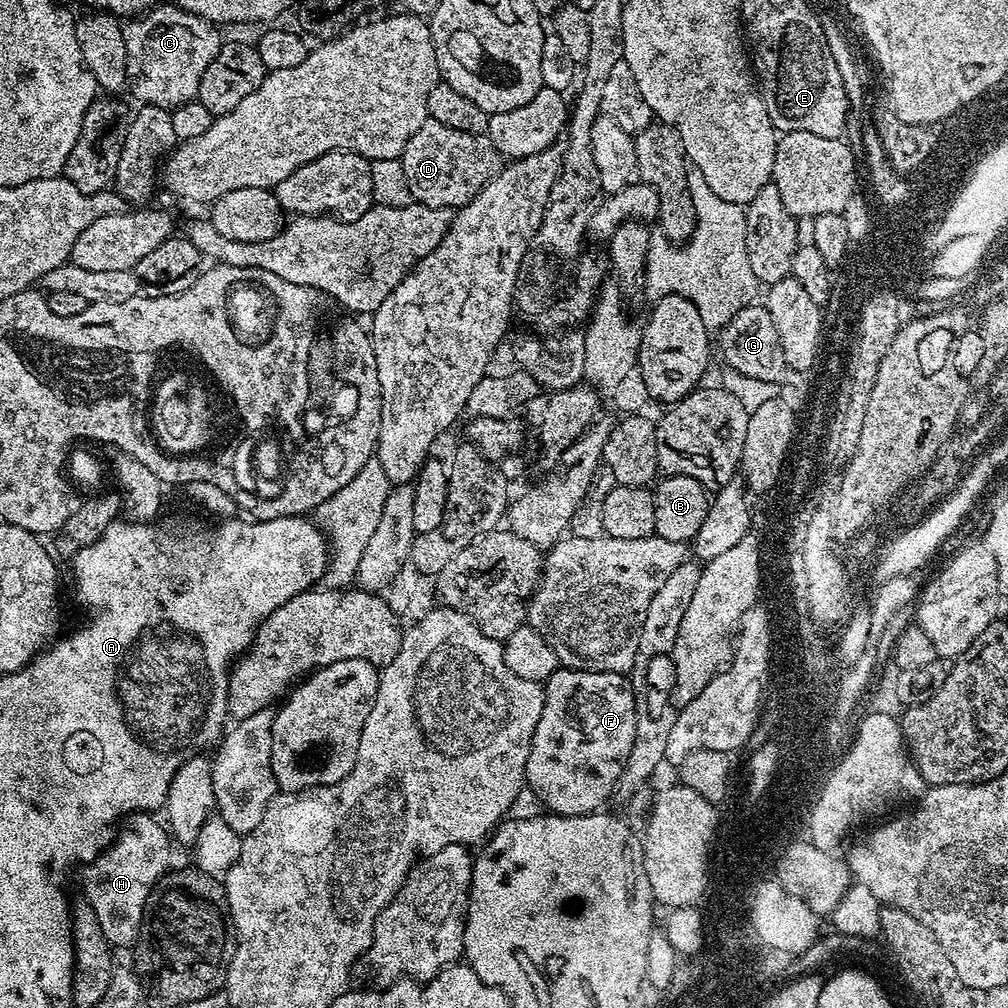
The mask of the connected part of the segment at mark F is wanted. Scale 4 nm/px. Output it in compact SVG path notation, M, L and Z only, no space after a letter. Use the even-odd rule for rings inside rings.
M561 667L554 675L549 676L543 685L544 705L542 714L538 718L538 726L534 730L534 738L530 746L530 754L526 762L526 784L529 789L536 791L536 796L545 804L549 813L557 816L587 816L605 807L604 799L613 795L619 775L622 774L624 763L627 762L627 756L630 754L630 748L634 743L634 730L636 715L638 713L638 698L632 694L632 688L627 684L625 677L619 672L576 672L572 668Z

